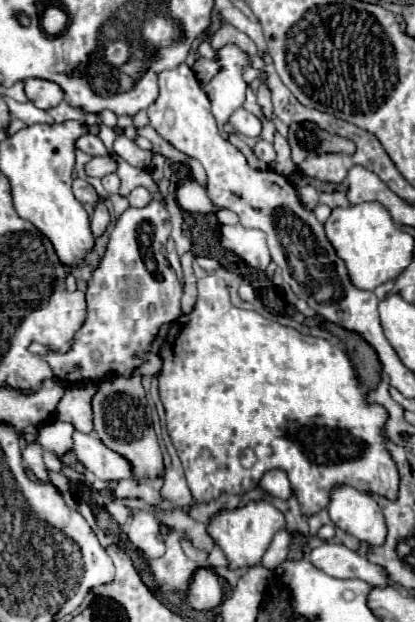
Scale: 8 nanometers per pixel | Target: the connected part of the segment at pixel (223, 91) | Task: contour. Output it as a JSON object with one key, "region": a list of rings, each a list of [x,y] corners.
{"region":[[[233,43],[219,47],[215,55],[221,71],[203,89],[211,101],[211,111],[217,123],[223,125],[229,115],[245,103],[247,83],[243,71],[249,67],[249,55]]]}

